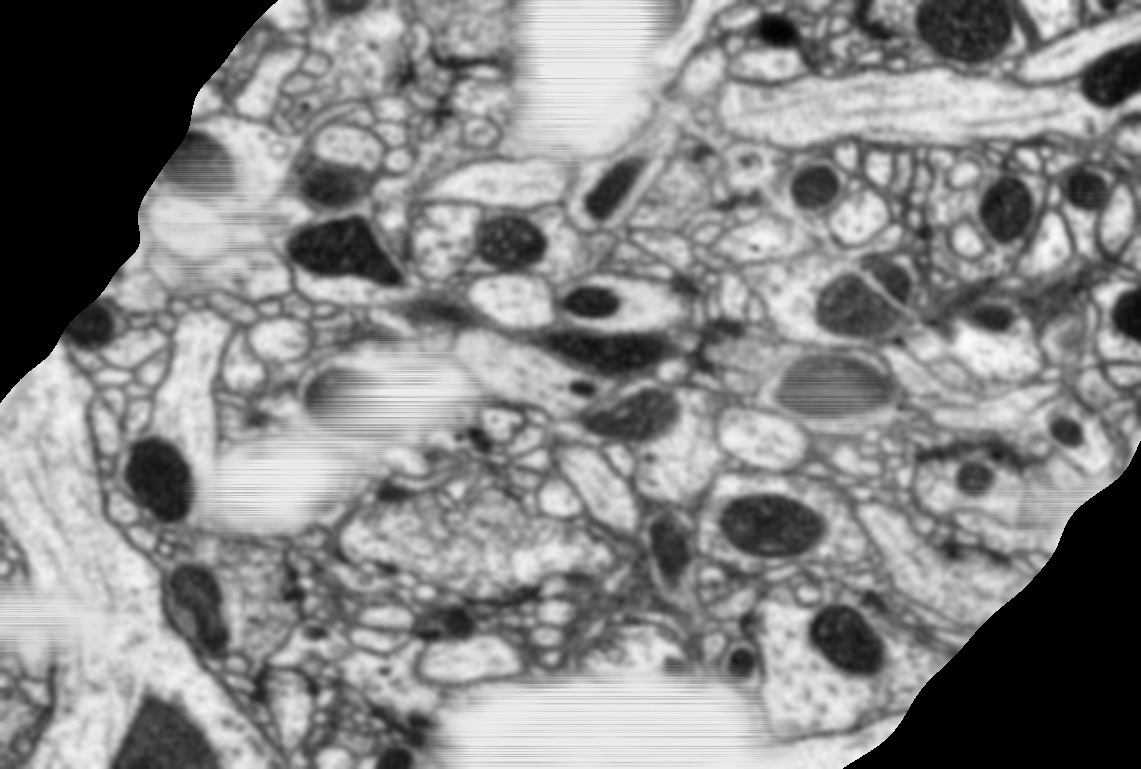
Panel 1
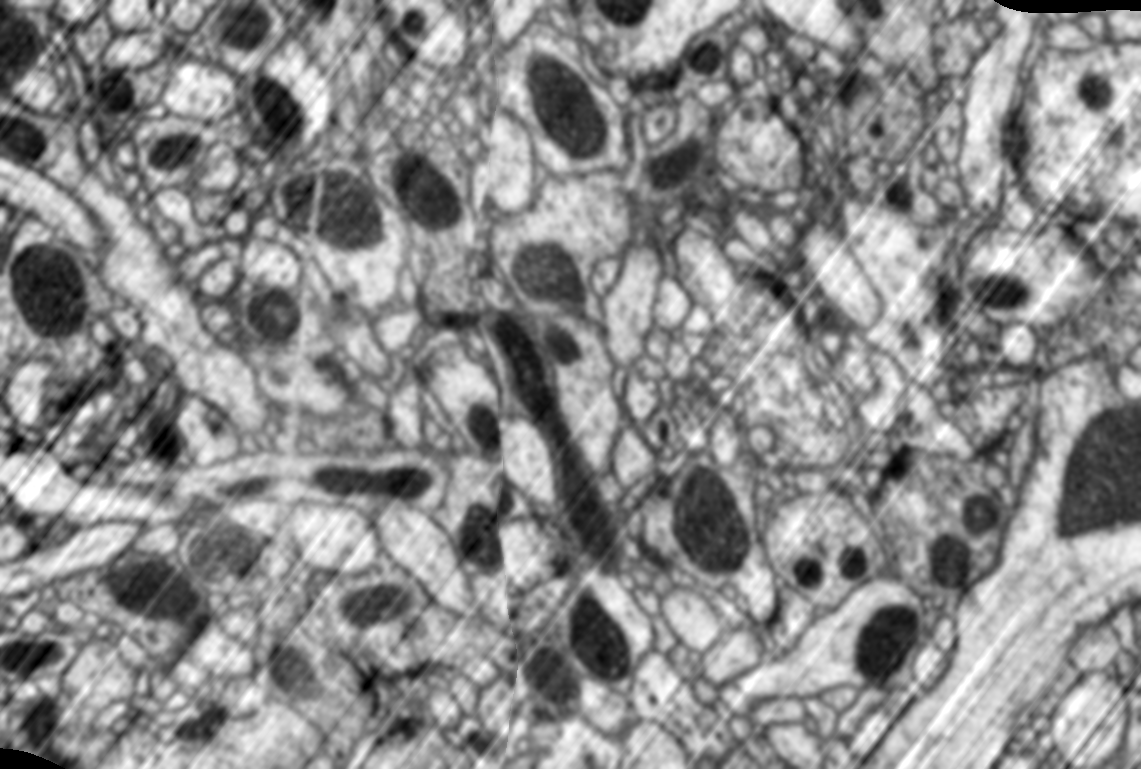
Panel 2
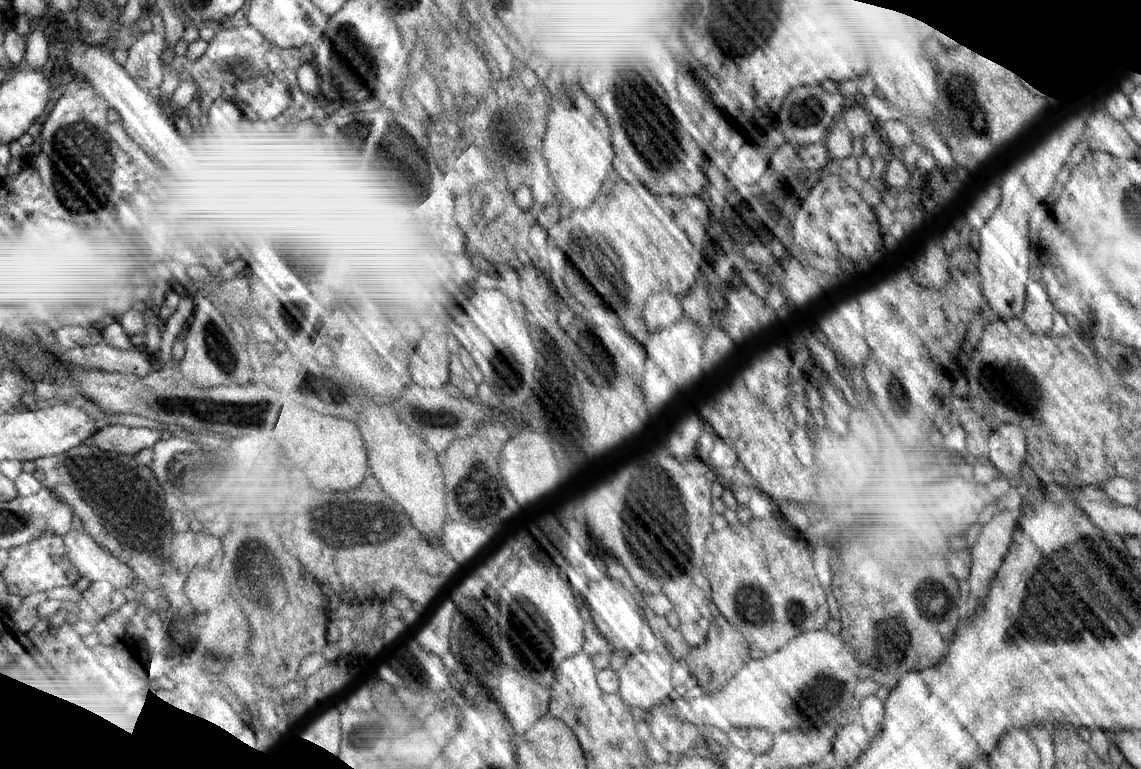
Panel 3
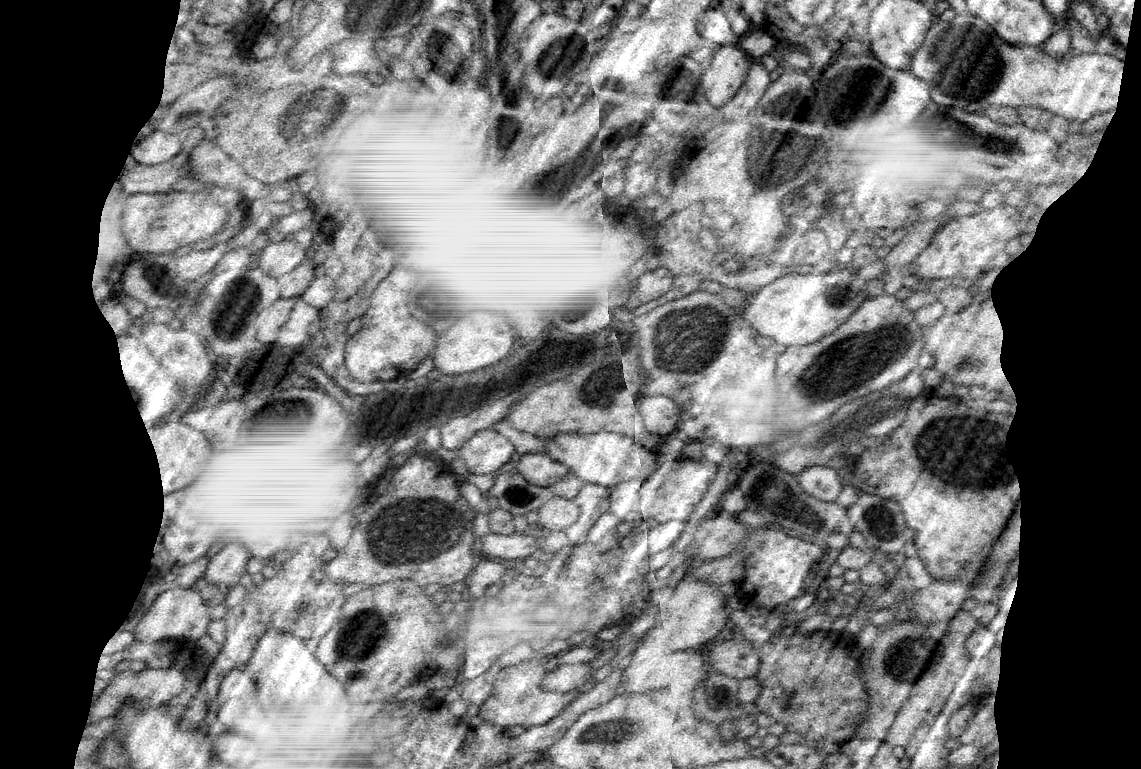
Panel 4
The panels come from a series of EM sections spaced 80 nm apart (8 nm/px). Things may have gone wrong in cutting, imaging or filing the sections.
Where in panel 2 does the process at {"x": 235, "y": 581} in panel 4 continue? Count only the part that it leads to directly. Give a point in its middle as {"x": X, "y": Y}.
{"x": 782, "y": 709}

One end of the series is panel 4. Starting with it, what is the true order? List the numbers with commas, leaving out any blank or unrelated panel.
4, 3, 2, 1

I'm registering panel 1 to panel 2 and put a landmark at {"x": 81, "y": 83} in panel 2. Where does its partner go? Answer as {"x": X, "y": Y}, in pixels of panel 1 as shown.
{"x": 1115, "y": 166}

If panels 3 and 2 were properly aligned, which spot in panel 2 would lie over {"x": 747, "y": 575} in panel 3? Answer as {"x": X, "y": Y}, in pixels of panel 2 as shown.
{"x": 803, "y": 541}

